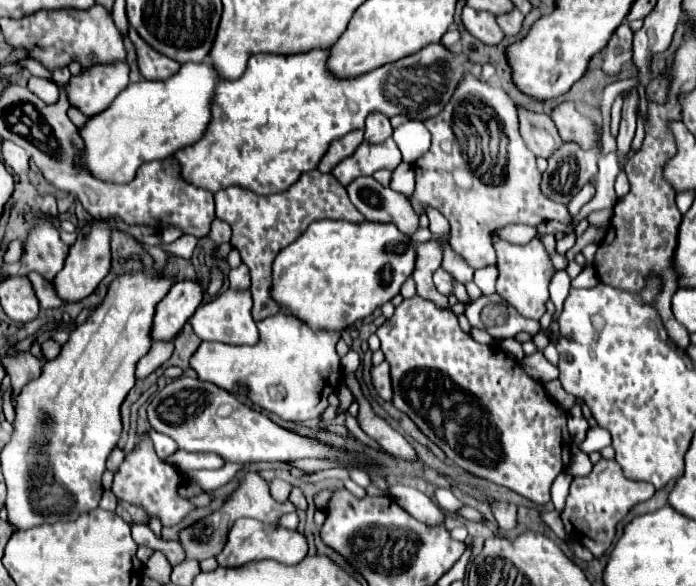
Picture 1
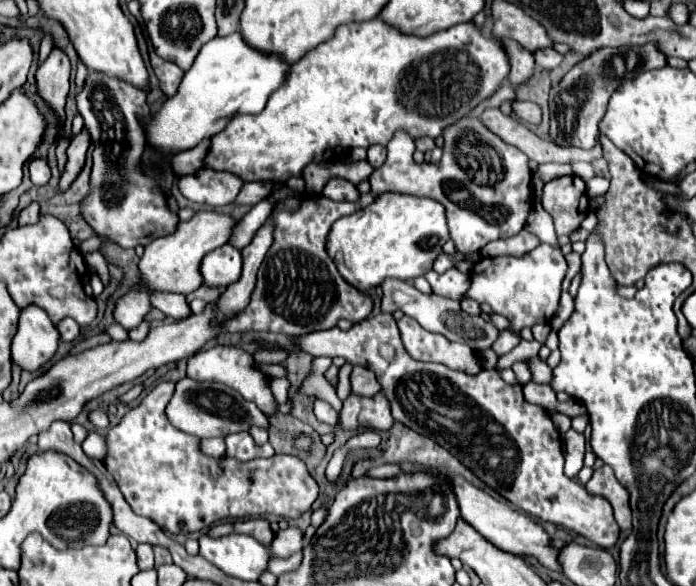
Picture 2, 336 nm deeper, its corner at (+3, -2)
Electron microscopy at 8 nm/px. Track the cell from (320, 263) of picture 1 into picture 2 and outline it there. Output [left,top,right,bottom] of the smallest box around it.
[327,192,447,292]

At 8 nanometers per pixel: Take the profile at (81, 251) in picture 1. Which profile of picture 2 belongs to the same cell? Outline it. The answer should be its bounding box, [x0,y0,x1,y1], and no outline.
[37,46,71,120]

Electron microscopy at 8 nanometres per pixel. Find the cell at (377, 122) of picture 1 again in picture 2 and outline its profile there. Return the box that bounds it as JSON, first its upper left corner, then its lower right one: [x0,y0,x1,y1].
[367,146,387,168]

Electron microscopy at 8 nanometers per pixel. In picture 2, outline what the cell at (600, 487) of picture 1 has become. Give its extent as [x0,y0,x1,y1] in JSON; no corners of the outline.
[587,466,631,530]

